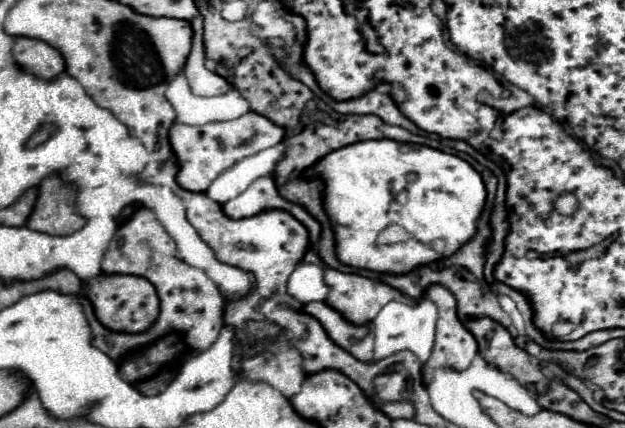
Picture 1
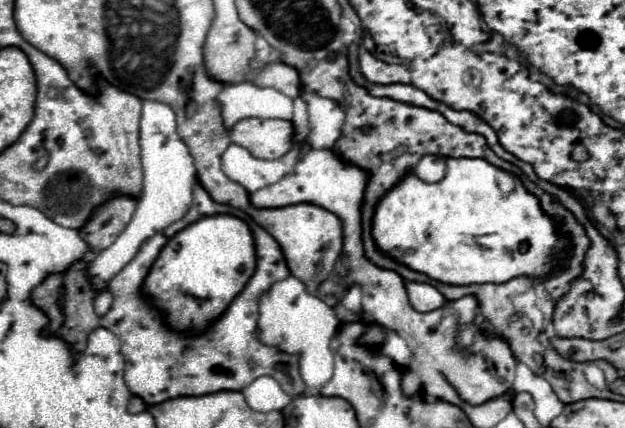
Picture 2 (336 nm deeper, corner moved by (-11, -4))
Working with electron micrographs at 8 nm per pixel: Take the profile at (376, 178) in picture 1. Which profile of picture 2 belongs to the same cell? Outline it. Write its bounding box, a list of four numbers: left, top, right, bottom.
[372,158,570,284]

